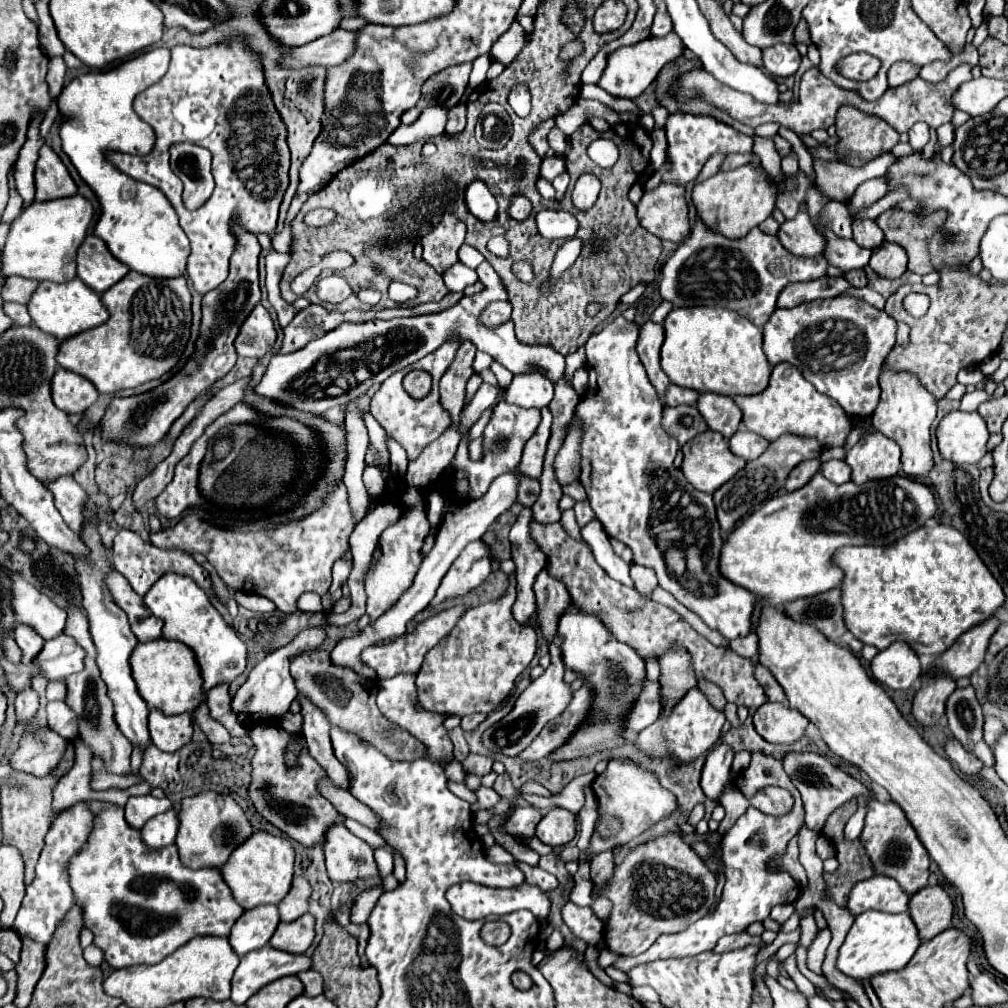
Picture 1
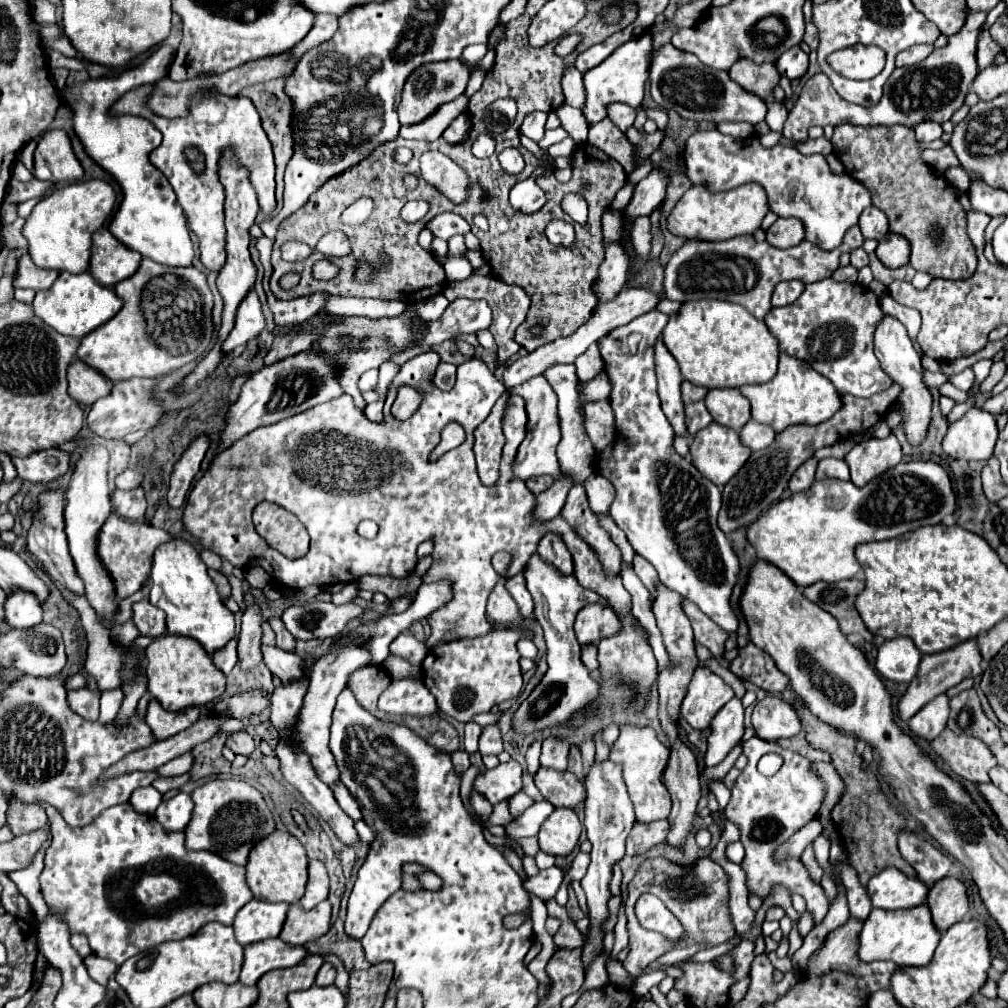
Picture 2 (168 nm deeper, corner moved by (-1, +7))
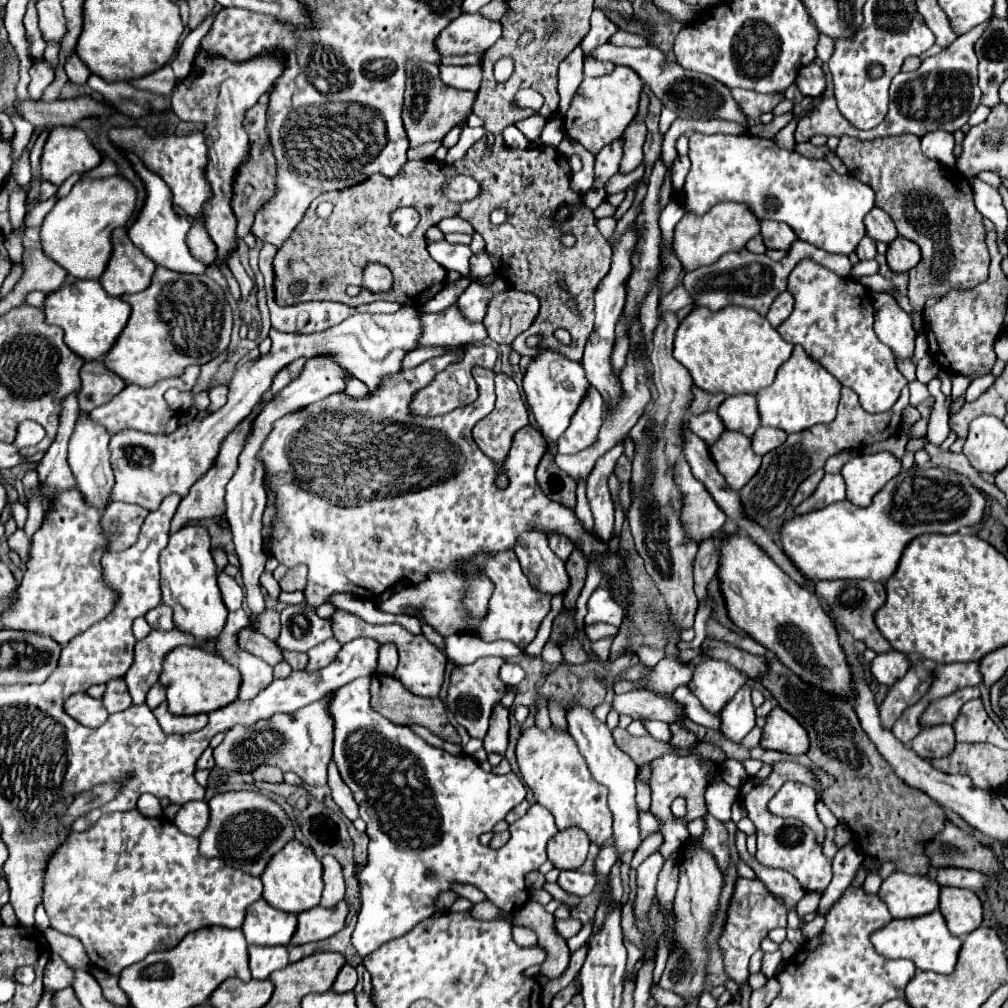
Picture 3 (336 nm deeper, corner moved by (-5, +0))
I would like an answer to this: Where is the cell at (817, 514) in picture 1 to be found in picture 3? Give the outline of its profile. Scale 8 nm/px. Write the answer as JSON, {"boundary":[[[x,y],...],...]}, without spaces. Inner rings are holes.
{"boundary":[[[929,467],[929,469],[909,469],[893,477],[879,495],[875,495],[871,507],[859,509],[849,501],[831,503],[819,511],[811,511],[787,521],[781,529],[783,549],[799,571],[809,579],[869,579],[869,581],[887,581],[903,555],[903,549],[919,535],[925,533],[957,533],[961,527],[973,527],[983,521],[985,513],[985,495],[959,473]]]}

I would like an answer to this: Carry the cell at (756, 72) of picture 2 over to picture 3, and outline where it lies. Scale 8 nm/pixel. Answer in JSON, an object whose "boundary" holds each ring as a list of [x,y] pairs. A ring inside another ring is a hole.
{"boundary":[[[733,89],[731,95],[737,101],[743,115],[747,115],[751,121],[759,121],[759,115],[773,111],[777,103],[783,99],[783,95],[761,95],[761,93],[745,91],[745,89]]]}

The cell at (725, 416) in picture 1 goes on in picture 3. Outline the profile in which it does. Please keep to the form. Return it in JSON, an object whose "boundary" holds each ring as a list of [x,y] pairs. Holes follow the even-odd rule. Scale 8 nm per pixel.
{"boundary":[[[755,395],[727,397],[717,413],[727,429],[735,429],[747,437],[751,437],[759,427],[759,411]]]}

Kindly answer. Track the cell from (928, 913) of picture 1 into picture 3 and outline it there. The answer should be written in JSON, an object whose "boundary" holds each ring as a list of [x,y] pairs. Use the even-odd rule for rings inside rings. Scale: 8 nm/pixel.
{"boundary":[[[941,887],[939,909],[955,937],[965,937],[983,921],[983,907],[979,897],[969,889]]]}

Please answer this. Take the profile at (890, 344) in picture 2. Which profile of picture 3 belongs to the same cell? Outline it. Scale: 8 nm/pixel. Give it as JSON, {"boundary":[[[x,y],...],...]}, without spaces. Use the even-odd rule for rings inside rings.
{"boundary":[[[873,293],[875,333],[901,359],[913,359],[913,323],[889,293]]]}

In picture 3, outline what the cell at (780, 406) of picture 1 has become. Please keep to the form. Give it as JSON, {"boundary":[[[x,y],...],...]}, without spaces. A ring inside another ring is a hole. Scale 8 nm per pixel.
{"boundary":[[[795,345],[791,359],[779,369],[773,385],[757,393],[761,425],[779,427],[785,433],[797,433],[817,423],[829,423],[835,419],[841,397],[841,383],[827,373],[817,361],[813,361],[803,347]]]}

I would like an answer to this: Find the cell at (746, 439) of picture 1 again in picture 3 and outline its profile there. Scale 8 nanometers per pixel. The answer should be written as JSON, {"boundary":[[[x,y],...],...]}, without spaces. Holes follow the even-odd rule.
{"boundary":[[[759,427],[753,435],[753,451],[759,455],[765,455],[765,453],[777,449],[785,439],[787,439],[787,433],[781,429]]]}

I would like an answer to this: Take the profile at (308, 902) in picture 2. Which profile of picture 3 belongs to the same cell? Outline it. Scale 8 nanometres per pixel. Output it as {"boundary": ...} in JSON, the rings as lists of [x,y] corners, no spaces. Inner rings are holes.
{"boundary":[[[325,855],[321,859],[323,863],[323,881],[325,881],[325,891],[323,891],[323,899],[321,905],[323,907],[333,907],[339,901],[343,901],[345,897],[345,879],[343,879],[343,871],[339,861],[333,855]]]}

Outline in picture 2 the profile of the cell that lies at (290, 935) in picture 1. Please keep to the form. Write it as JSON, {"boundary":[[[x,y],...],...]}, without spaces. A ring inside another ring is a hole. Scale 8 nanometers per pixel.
{"boundary":[[[327,900],[307,912],[299,904],[291,904],[279,938],[287,944],[303,946],[305,942],[317,940],[329,930],[329,918],[331,918],[331,904]]]}

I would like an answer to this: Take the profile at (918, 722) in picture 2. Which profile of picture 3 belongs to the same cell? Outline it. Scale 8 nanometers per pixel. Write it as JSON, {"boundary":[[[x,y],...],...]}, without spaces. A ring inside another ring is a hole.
{"boundary":[[[943,725],[943,727],[929,727],[923,729],[913,741],[911,741],[911,749],[923,757],[923,759],[937,759],[943,755],[949,755],[955,747],[955,733],[951,725]]]}

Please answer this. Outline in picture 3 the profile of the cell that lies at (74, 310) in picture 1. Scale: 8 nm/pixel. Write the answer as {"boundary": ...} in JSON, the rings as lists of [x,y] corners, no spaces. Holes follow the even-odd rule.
{"boundary":[[[77,281],[65,285],[45,299],[45,317],[49,325],[57,325],[65,331],[65,345],[85,361],[103,359],[115,345],[119,333],[125,329],[131,307],[119,297],[105,293],[99,281]]]}

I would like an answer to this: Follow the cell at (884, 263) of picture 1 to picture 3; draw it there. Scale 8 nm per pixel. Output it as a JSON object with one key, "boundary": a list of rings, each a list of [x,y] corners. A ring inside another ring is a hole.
{"boundary":[[[897,237],[893,243],[889,243],[887,249],[887,265],[891,271],[895,273],[905,273],[909,269],[913,269],[921,259],[919,247],[905,239],[905,237]]]}

